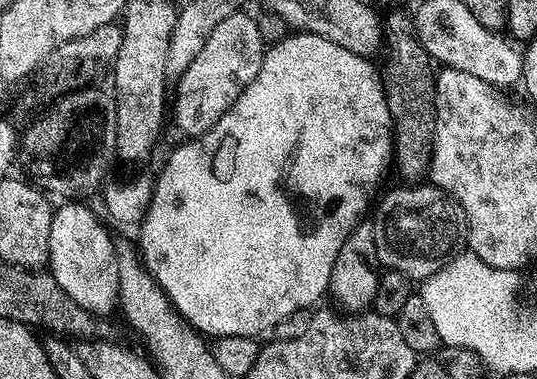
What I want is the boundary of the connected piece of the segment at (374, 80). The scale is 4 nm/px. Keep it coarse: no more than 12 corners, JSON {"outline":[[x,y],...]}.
{"outline":[[304,30],[141,224],[198,333],[312,309],[394,159],[382,77]]}

